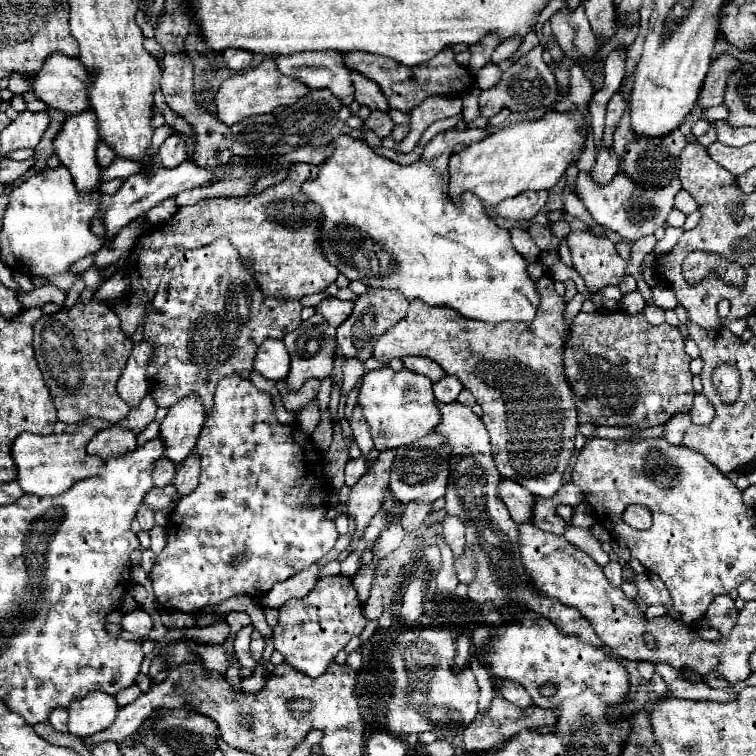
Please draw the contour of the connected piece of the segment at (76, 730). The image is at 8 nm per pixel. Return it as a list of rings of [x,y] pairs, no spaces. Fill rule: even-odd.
[[[93,692],[69,706],[69,732],[87,738],[107,730],[117,718],[117,702],[105,692]]]

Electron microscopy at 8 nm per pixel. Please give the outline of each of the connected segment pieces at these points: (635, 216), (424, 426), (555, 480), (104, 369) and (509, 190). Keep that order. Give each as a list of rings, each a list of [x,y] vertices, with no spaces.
[[[581,172],[577,178],[577,196],[583,200],[585,208],[591,212],[595,222],[613,230],[623,240],[631,242],[647,234],[655,234],[655,230],[667,222],[667,216],[673,210],[673,198],[679,190],[681,190],[679,180],[673,180],[663,188],[643,188],[637,186],[625,174],[617,174],[617,178],[613,178],[609,186],[593,186],[593,182],[589,182],[587,172]]]
[[[389,366],[369,372],[363,378],[361,390],[357,394],[357,404],[363,408],[363,414],[371,426],[373,444],[379,452],[389,448],[409,446],[417,438],[433,432],[441,422],[441,410],[435,404],[433,382],[411,370],[395,372]]]
[[[541,260],[529,264],[529,274],[537,282],[537,290],[541,294],[541,306],[533,322],[485,324],[461,318],[461,314],[449,308],[431,308],[423,302],[411,302],[407,316],[377,340],[373,358],[389,364],[393,358],[425,356],[435,360],[445,370],[445,374],[457,376],[463,388],[467,388],[475,396],[477,404],[483,408],[481,420],[491,436],[493,458],[501,476],[521,484],[531,494],[545,498],[557,494],[563,484],[563,472],[575,452],[575,434],[579,424],[573,406],[573,390],[569,390],[569,386],[565,386],[565,380],[561,378],[563,346],[569,336],[565,332],[567,322],[563,316],[565,302],[561,296],[555,294],[551,272]]]
[[[89,300],[89,302],[75,302],[71,308],[65,308],[57,314],[45,314],[35,322],[35,358],[43,372],[43,378],[51,390],[51,396],[57,406],[57,418],[65,424],[77,424],[83,418],[95,416],[109,422],[123,422],[129,406],[117,394],[117,380],[125,368],[125,362],[131,354],[133,342],[121,330],[119,316],[103,302]]]
[[[579,108],[569,112],[547,110],[543,118],[509,124],[481,142],[469,144],[449,160],[449,196],[453,202],[459,202],[461,194],[469,190],[485,206],[497,206],[505,198],[513,198],[525,190],[553,188],[585,150],[583,118],[585,116]]]

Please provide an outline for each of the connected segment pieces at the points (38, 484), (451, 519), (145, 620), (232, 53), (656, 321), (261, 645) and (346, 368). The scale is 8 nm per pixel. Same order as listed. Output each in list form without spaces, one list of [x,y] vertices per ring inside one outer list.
[[[79,426],[73,434],[49,434],[49,436],[37,436],[31,432],[21,434],[13,442],[13,460],[17,464],[17,482],[27,494],[35,496],[57,496],[69,490],[75,482],[97,476],[99,468],[105,464],[105,460],[97,456],[87,454],[87,444],[89,440],[97,434],[99,430],[93,426]]]
[[[447,516],[443,520],[443,536],[445,536],[445,542],[449,544],[449,548],[453,550],[453,556],[461,558],[463,550],[465,550],[465,542],[463,542],[465,524],[463,524],[463,520],[455,518],[455,516]]]
[[[141,608],[125,614],[121,624],[123,624],[123,628],[125,628],[127,632],[133,632],[133,634],[137,634],[137,636],[147,636],[147,634],[153,630],[153,620],[151,620],[151,616],[149,616],[145,610],[141,610]]]
[[[227,48],[227,50],[223,50],[223,58],[225,58],[227,66],[231,70],[237,70],[237,72],[249,68],[251,62],[253,62],[253,54],[247,52],[247,50],[239,50],[239,48]]]
[[[647,304],[645,310],[643,310],[643,314],[645,314],[647,322],[651,322],[653,326],[659,326],[659,324],[665,322],[665,312],[663,312],[663,308],[659,308],[659,306],[655,306],[655,304]]]
[[[253,630],[253,634],[251,634],[251,654],[253,654],[253,658],[255,658],[257,662],[261,660],[263,650],[265,650],[265,640],[263,640],[263,636],[261,636],[257,630]]]
[[[345,358],[343,360],[343,386],[341,386],[341,406],[339,406],[339,412],[343,414],[343,408],[345,408],[345,400],[349,396],[349,392],[355,388],[357,380],[361,378],[363,374],[363,362],[357,360],[357,358]]]

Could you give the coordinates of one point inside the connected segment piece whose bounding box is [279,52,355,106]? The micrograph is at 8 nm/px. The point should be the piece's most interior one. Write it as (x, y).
(318, 69)

